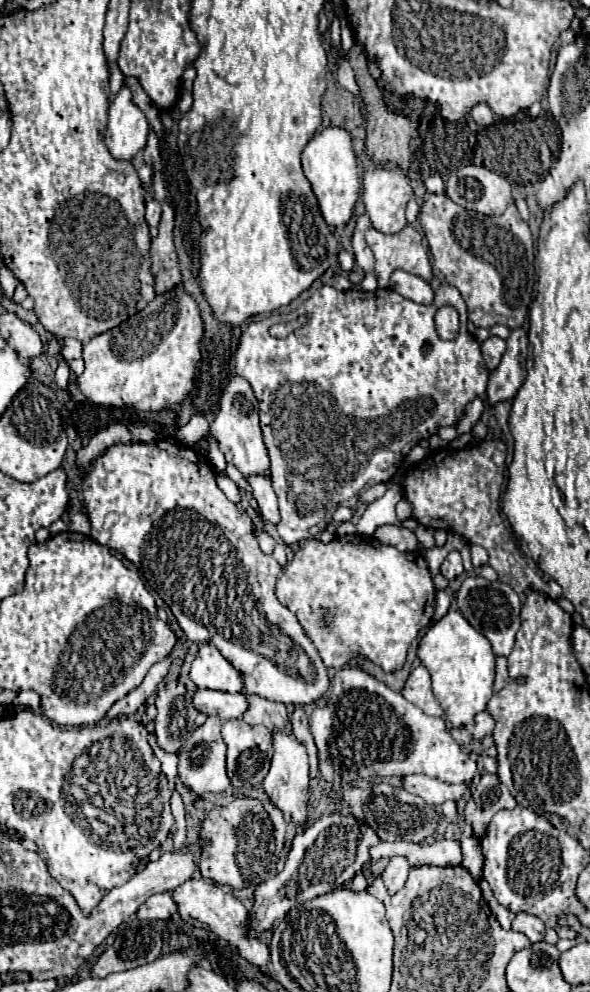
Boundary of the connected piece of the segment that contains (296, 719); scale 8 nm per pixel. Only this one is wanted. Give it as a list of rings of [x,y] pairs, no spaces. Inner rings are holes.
[[[300,706],[294,708],[294,712],[290,714],[290,722],[292,722],[292,732],[294,736],[306,746],[308,756],[310,756],[310,778],[318,776],[318,756],[316,756],[316,744],[314,738],[310,734],[308,728],[308,716],[304,714],[304,710]]]

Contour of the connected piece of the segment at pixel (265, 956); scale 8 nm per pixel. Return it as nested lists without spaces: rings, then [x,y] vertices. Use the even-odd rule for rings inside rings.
[[[192,878],[192,880],[184,882],[182,886],[176,886],[172,890],[172,898],[174,898],[174,902],[178,906],[178,914],[184,922],[188,922],[192,926],[198,926],[198,928],[212,930],[218,938],[236,946],[242,958],[260,966],[262,972],[268,972],[266,970],[266,964],[270,960],[268,946],[262,938],[246,938],[248,936],[248,922],[250,922],[248,910],[230,892],[224,892],[224,890],[220,890],[220,886],[216,886],[212,882],[206,882],[202,878]]]

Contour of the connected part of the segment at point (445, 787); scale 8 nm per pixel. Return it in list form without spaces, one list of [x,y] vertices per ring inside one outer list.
[[[410,774],[402,778],[402,788],[410,794],[420,796],[424,802],[440,806],[444,800],[460,800],[466,792],[464,784],[446,784],[424,774]]]

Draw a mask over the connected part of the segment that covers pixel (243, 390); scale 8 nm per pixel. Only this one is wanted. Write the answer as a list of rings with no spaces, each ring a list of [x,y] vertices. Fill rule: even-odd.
[[[234,376],[230,384],[226,386],[222,398],[220,398],[220,410],[216,414],[216,420],[210,424],[210,436],[218,440],[218,448],[226,456],[228,462],[232,462],[244,476],[254,476],[270,474],[270,460],[268,460],[268,450],[262,440],[260,432],[260,422],[258,422],[258,400],[250,388],[250,384]]]

